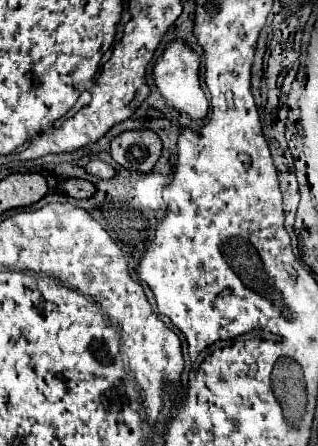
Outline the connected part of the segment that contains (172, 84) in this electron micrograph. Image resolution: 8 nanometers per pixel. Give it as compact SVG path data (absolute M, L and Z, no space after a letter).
M174 37L168 47L162 51L160 59L154 65L154 83L162 95L162 99L172 105L178 113L188 115L192 121L204 119L208 115L208 99L200 87L200 57L188 47L180 37Z

